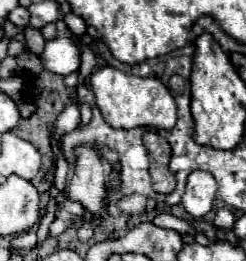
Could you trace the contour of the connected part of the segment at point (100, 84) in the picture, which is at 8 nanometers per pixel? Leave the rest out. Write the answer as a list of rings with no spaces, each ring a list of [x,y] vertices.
[[[103,66],[91,74],[91,90],[95,94],[97,106],[105,118],[105,122],[113,128],[131,130],[131,128],[143,126],[143,128],[171,130],[177,122],[175,100],[169,94],[167,86],[155,76],[141,78],[141,76],[125,74],[111,66]]]

